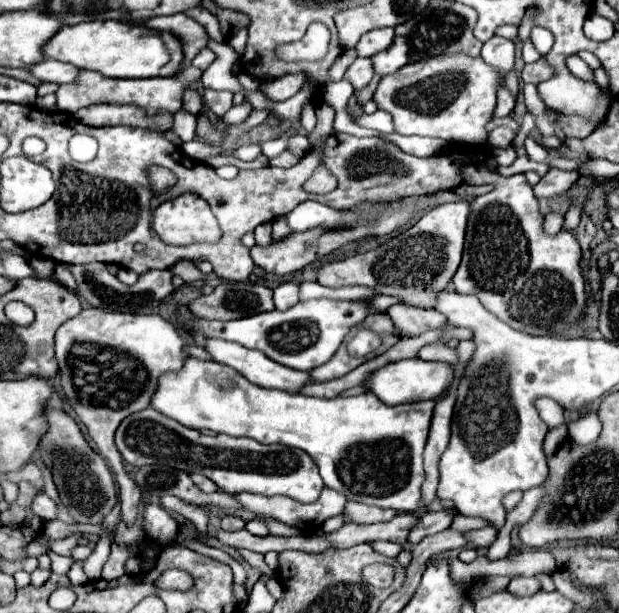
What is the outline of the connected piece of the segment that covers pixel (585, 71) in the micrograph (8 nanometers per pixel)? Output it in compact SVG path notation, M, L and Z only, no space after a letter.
M570 56L570 58L566 60L566 64L568 64L568 70L570 70L574 76L578 76L580 80L594 82L594 72L592 72L592 68L590 68L586 62L582 62L578 56Z

